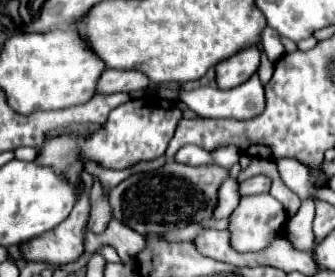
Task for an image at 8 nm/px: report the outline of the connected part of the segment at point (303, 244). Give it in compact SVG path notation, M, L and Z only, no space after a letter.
M309 196L301 202L299 212L289 220L291 242L299 250L311 250L315 246L315 236L311 230L311 222L315 216L315 196Z

